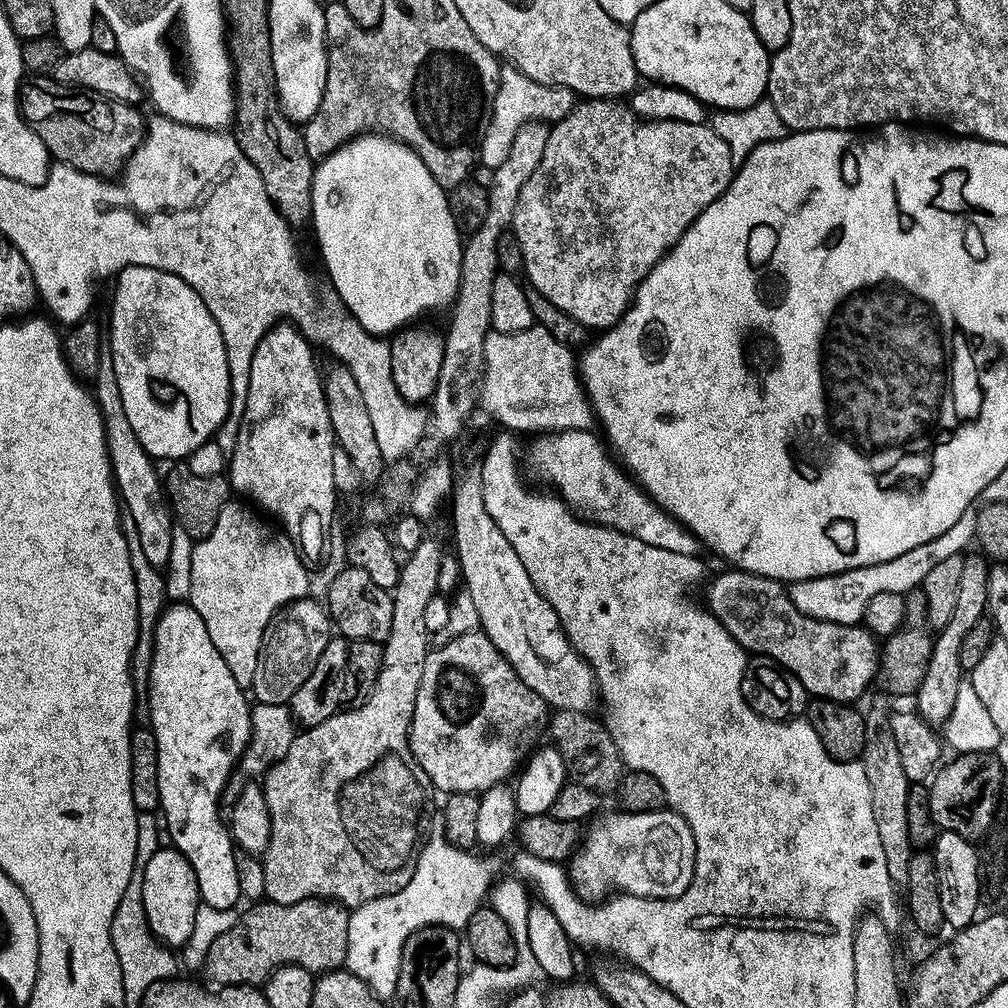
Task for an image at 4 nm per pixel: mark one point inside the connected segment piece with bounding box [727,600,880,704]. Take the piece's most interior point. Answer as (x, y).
(832, 661)

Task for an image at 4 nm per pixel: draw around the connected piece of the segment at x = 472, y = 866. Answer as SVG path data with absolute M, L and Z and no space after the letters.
M436 814L436 817L432 820L432 829L427 829L426 839L423 841L422 847L419 849L416 858L416 869L414 874L410 878L410 882L406 882L406 886L402 886L402 890L398 890L394 894L389 896L383 896L377 900L371 900L365 904L361 904L359 908L355 909L351 913L352 916L348 920L348 929L346 929L346 935L348 937L348 949L344 951L344 958L346 961L347 971L351 972L352 975L357 976L358 979L363 980L367 984L369 990L372 991L373 996L377 998L388 998L395 997L396 994L396 983L398 982L398 974L400 973L400 959L404 953L404 943L409 940L415 932L419 932L425 928L431 928L433 926L439 926L441 928L451 928L453 930L464 930L467 929L468 919L476 913L477 908L481 907L486 900L486 884L484 888L484 864L480 860L475 860L472 854L467 851L458 850L452 844L448 842L448 836L444 832L444 818L443 815Z

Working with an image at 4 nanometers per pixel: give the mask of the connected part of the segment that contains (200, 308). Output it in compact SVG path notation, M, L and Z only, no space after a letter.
M131 264L130 267L123 268L115 277L115 280L116 293L112 296L112 348L110 344L110 357L114 362L114 372L117 375L118 388L121 391L126 417L130 420L130 426L133 427L138 442L145 448L149 456L160 462L161 460L172 460L168 462L183 461L191 452L198 450L198 446L209 443L219 433L220 427L223 426L224 419L230 411L232 376L228 372L228 351L224 348L222 330L218 326L218 322L211 316L206 304L202 302L199 294L186 281L175 276L173 272L163 272L150 266Z

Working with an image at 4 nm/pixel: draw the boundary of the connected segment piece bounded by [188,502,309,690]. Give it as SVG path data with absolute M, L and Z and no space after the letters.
M230 502L225 506L222 514L218 514L218 526L214 526L214 530L210 530L208 537L195 545L193 561L190 562L190 592L188 600L192 608L198 610L202 622L206 622L206 630L210 630L210 642L214 642L214 646L218 646L218 654L222 654L226 666L230 666L230 674L234 674L234 682L238 682L241 688L248 690L252 687L254 670L258 670L258 650L262 642L262 634L266 625L272 620L272 615L280 611L284 605L291 604L293 600L303 600L309 595L307 571L309 572L309 569L304 561L301 560L295 545L279 527L271 528L266 521L259 520L246 505L236 504L236 502Z

